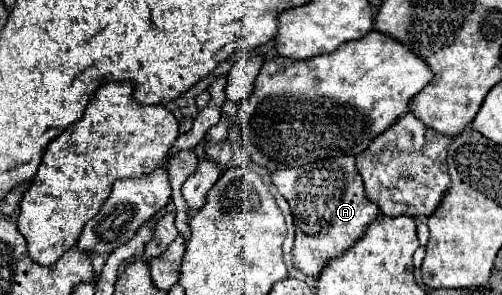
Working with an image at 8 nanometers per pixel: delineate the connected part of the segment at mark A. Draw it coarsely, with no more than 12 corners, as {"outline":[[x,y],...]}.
{"outline":[[354,157],[274,171],[318,279],[380,215]]}

